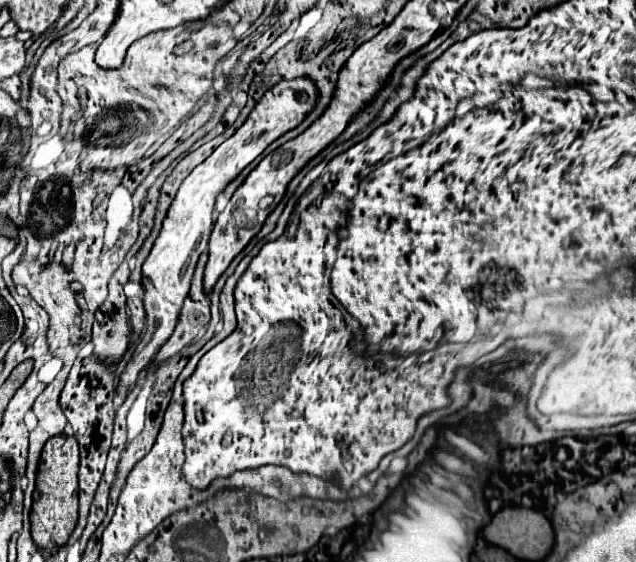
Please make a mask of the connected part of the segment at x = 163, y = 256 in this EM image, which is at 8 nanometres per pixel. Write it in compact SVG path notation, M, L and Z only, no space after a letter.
M297 78L289 82L279 82L271 90L263 94L263 98L255 104L247 120L241 124L241 128L227 138L215 152L201 162L181 184L165 220L163 228L143 264L143 306L147 314L147 328L139 340L139 344L133 348L129 360L123 364L123 370L119 374L115 394L127 398L129 390L137 384L139 374L149 366L149 362L157 356L157 352L165 346L165 342L171 338L177 320L179 310L189 294L191 276L197 264L197 258L207 248L207 240L213 228L213 210L217 194L249 164L253 162L273 140L283 136L287 130L295 128L303 122L303 118L309 114L317 98L317 90L311 80Z

